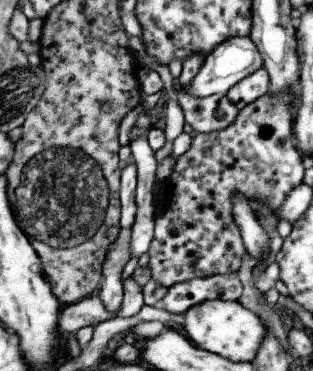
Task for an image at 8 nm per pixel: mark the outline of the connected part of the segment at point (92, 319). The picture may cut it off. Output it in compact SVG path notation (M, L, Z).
M95 293L77 303L63 306L60 311L58 330L60 335L64 332L72 333L87 326L95 327L115 316L117 315L107 311L100 295Z

